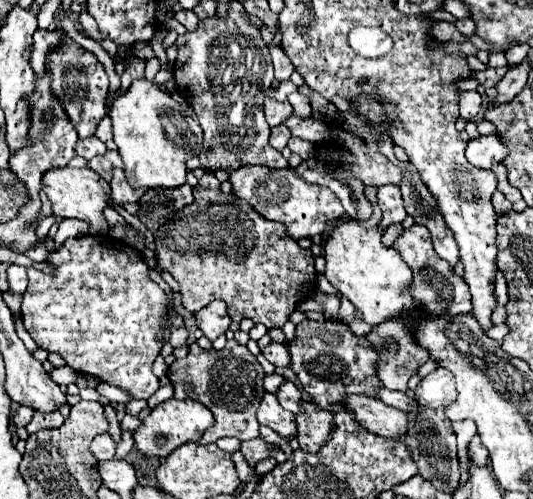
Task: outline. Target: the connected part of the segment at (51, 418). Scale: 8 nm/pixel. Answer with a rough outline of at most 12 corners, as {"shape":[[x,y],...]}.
{"shape":[[36,410],[26,430],[38,432],[42,428],[54,428],[64,422],[58,410]]}

